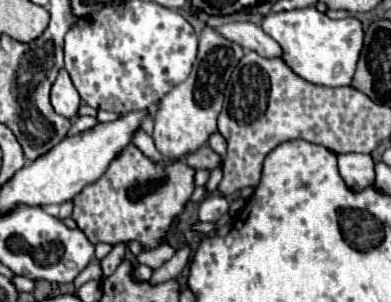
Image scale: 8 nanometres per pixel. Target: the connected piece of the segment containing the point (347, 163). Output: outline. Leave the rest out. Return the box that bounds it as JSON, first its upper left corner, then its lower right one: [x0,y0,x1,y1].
[339,153,375,191]

